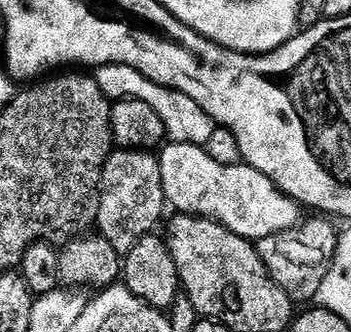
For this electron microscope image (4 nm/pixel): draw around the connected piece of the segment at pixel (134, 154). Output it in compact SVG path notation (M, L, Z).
M112 149L105 160L99 182L98 233L121 256L126 256L129 248L141 240L141 236L152 233L159 221L162 223L163 210L167 206L165 188L161 184L161 164L150 150Z

